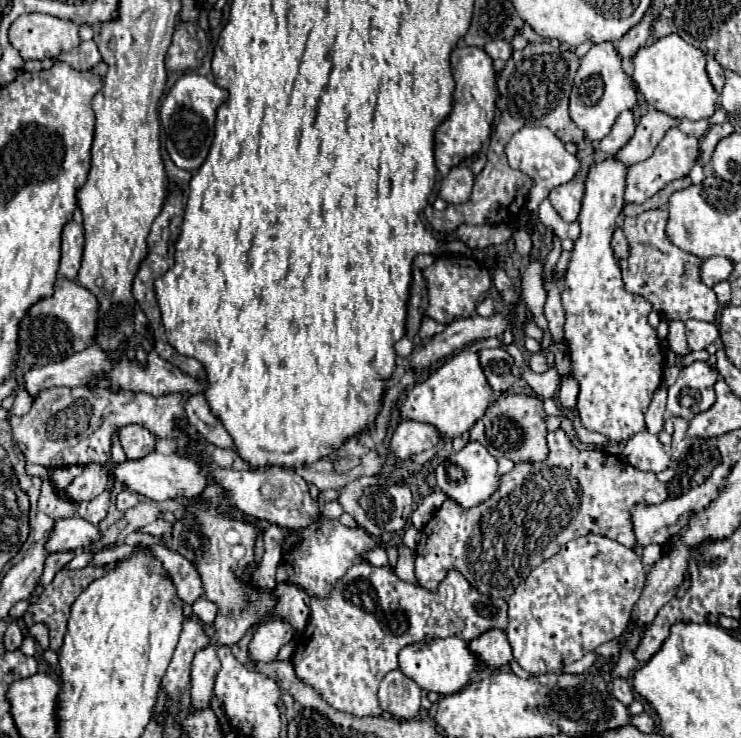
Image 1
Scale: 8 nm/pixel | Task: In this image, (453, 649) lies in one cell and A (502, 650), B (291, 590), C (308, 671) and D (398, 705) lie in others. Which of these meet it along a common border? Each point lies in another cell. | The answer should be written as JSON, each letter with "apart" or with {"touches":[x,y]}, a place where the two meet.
{"A":{"touches":[475,654]},"B":"apart","C":{"touches":[429,639]},"D":{"touches":[411,678]}}

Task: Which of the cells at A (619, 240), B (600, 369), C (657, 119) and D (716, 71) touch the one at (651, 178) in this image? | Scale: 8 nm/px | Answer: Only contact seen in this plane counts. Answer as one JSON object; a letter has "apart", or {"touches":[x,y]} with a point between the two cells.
{"A":"apart","B":{"touches":[625,185]},"C":{"touches":[654,148]},"D":"apart"}

